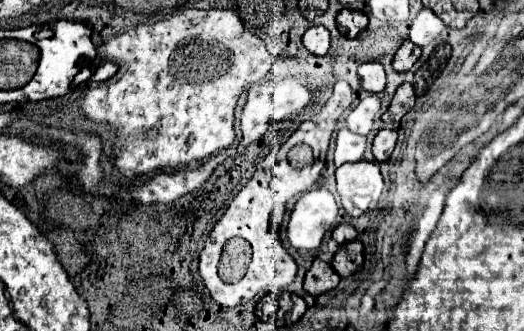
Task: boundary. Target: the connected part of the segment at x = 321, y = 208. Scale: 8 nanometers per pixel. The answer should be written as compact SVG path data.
M312 188L296 202L288 222L288 242L296 250L314 250L332 228L338 204L326 188Z

